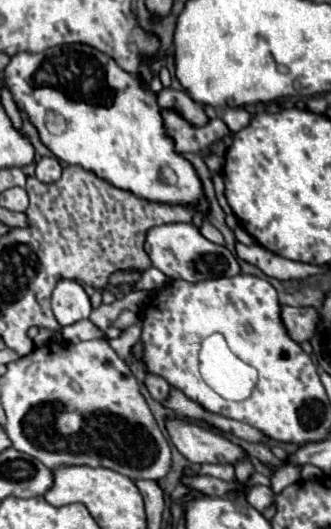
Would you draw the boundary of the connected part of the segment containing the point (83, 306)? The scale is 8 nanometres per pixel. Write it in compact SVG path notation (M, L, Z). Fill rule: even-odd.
M60 280L52 292L52 310L60 326L70 326L88 318L92 306L88 294L78 282Z

